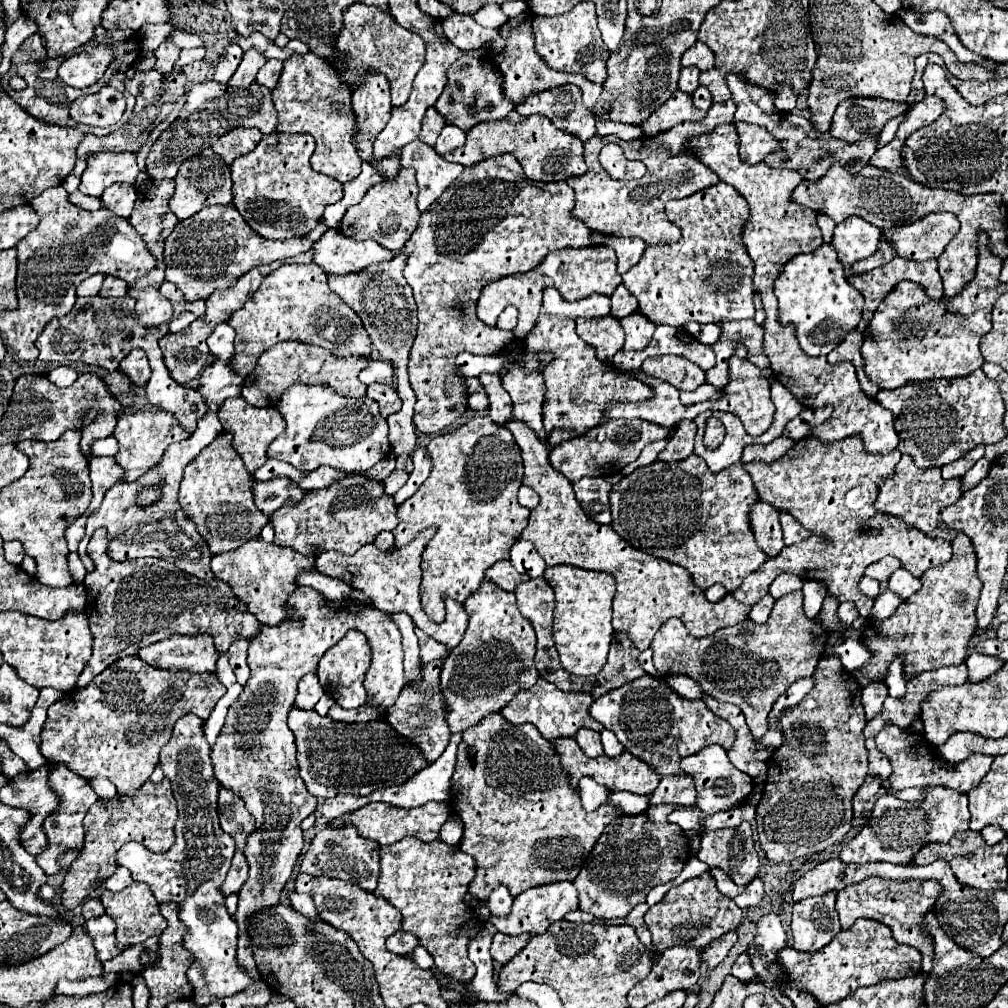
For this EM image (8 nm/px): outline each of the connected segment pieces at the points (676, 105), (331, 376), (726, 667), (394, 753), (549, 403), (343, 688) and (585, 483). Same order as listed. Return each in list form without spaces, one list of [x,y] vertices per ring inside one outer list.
[[[676,91],[672,95],[672,99],[668,103],[660,105],[650,115],[650,119],[644,121],[640,127],[642,127],[644,135],[654,137],[656,133],[668,131],[668,129],[672,129],[678,123],[684,123],[684,121],[702,121],[702,117],[704,117],[704,111],[700,111],[700,109],[696,109],[692,105],[692,95]]]
[[[284,341],[276,343],[268,351],[264,351],[256,363],[256,369],[244,379],[242,397],[254,405],[254,407],[268,407],[270,399],[280,399],[284,389],[288,389],[294,383],[328,383],[338,395],[352,397],[352,399],[364,399],[366,397],[366,385],[360,383],[358,375],[362,369],[366,369],[368,357],[334,357],[330,351],[306,345],[298,341]]]
[[[794,591],[794,593],[780,597],[774,603],[774,609],[766,623],[758,625],[752,619],[746,619],[732,627],[718,629],[714,635],[708,635],[702,639],[690,635],[680,619],[668,619],[658,629],[658,633],[652,641],[652,651],[654,651],[654,665],[662,675],[682,673],[682,675],[698,681],[698,685],[704,689],[704,693],[708,693],[716,701],[726,701],[726,703],[738,705],[746,717],[748,727],[754,731],[754,739],[760,739],[768,731],[768,713],[770,713],[772,705],[776,703],[776,697],[780,697],[780,693],[784,693],[788,689],[788,685],[792,685],[792,681],[810,677],[814,673],[816,663],[824,653],[826,639],[828,639],[828,631],[822,629],[820,619],[818,617],[808,619],[804,615],[802,591]]]
[[[294,707],[288,715],[288,727],[296,739],[300,777],[316,799],[328,799],[340,793],[370,795],[376,789],[408,781],[428,765],[408,739],[400,737],[380,719],[370,723],[338,723],[330,717],[320,717],[316,711]]]
[[[540,313],[532,333],[524,339],[526,353],[522,365],[528,371],[536,371],[540,361],[540,353],[552,353],[556,359],[544,369],[546,379],[546,401],[544,401],[544,427],[546,431],[554,429],[570,429],[582,435],[584,431],[606,423],[602,409],[610,401],[620,403],[638,403],[652,397],[652,389],[638,379],[616,373],[610,361],[600,361],[592,349],[592,345],[584,343],[574,329],[574,321],[568,317],[552,317],[548,313]]]
[[[348,631],[348,635],[344,639],[340,639],[334,647],[330,647],[324,653],[324,657],[320,659],[318,677],[320,677],[320,685],[324,687],[326,695],[330,695],[344,709],[358,709],[358,707],[366,705],[368,693],[366,693],[362,681],[368,671],[370,659],[372,659],[372,655],[370,655],[370,645],[368,645],[366,637],[358,631]]]
[[[582,477],[578,483],[574,483],[576,499],[580,501],[586,515],[600,523],[610,525],[610,505],[608,505],[608,493],[612,489],[612,483],[606,477]]]

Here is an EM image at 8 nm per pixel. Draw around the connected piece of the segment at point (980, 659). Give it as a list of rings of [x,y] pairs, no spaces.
[[[970,653],[970,657],[966,659],[966,667],[968,667],[968,679],[970,681],[984,681],[990,675],[998,673],[998,669],[1004,665],[1002,659],[998,657],[990,657],[986,653]]]

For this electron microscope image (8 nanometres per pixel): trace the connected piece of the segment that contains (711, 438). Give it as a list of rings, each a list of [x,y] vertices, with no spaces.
[[[710,417],[706,423],[706,435],[704,435],[704,443],[710,449],[716,449],[716,445],[720,445],[724,439],[724,427],[716,417]]]

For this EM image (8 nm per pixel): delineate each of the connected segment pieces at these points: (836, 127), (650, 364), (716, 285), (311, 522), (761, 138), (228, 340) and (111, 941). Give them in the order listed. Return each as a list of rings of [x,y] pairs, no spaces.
[[[846,99],[834,113],[830,133],[844,141],[862,141],[872,133],[880,135],[886,121],[906,113],[908,103],[892,103],[884,99]]]
[[[672,355],[646,359],[642,363],[642,371],[674,385],[678,391],[694,391],[706,381],[706,375],[698,365],[694,365],[684,357],[672,357]]]
[[[726,183],[712,185],[702,193],[694,193],[692,197],[668,201],[666,205],[668,219],[680,227],[682,237],[672,245],[648,247],[638,265],[634,265],[628,273],[622,275],[626,289],[638,299],[640,311],[656,325],[672,325],[682,327],[688,321],[696,323],[720,323],[720,321],[738,321],[754,317],[754,261],[748,257],[742,243],[742,229],[748,223],[750,209],[744,203],[744,197]]]
[[[350,475],[346,479],[342,479],[340,483],[334,483],[328,489],[320,489],[320,491],[312,491],[308,493],[300,503],[286,503],[284,507],[280,507],[272,517],[270,523],[274,527],[274,545],[280,547],[292,547],[294,551],[306,555],[306,557],[318,557],[324,551],[338,551],[342,555],[350,555],[356,553],[362,545],[374,543],[374,539],[378,537],[378,533],[382,531],[394,531],[398,525],[398,517],[396,517],[396,503],[390,495],[384,493],[380,481],[368,481],[364,475]]]
[[[736,123],[736,129],[740,135],[740,159],[748,165],[756,165],[764,161],[768,153],[774,153],[778,149],[776,137],[770,135],[764,127]]]
[[[228,323],[216,325],[214,333],[208,337],[208,347],[218,359],[230,359],[234,355],[234,331]]]
[[[102,915],[102,917],[90,919],[84,923],[84,927],[88,927],[88,933],[94,939],[94,947],[98,951],[96,957],[102,963],[120,953],[120,949],[116,945],[116,923],[112,923],[112,917]]]

